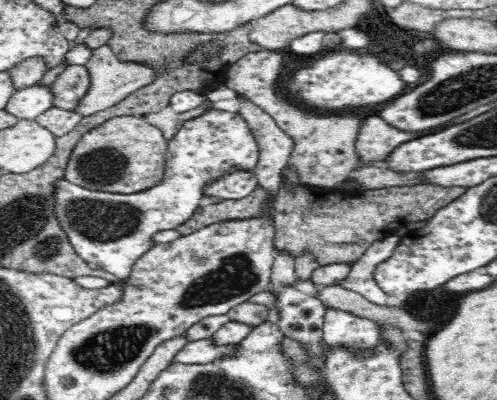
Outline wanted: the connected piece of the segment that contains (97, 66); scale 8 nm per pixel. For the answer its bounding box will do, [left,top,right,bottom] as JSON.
[74,44,154,119]

